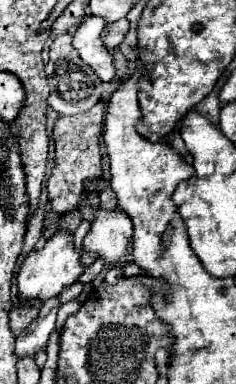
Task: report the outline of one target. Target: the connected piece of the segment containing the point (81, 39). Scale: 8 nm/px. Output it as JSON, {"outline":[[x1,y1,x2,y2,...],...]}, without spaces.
{"outline":[[85,16,79,28,73,34,73,48,79,52,81,60,89,64,103,82,111,82,115,78,113,56,103,48,101,30,105,28,105,20,99,16]]}

